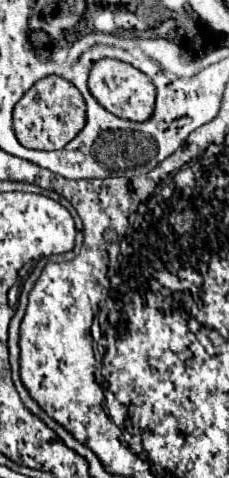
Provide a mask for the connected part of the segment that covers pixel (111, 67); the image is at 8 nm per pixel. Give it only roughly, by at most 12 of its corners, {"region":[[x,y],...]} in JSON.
{"region":[[98,60],[88,88],[118,118],[144,122],[156,96],[126,62]]}

